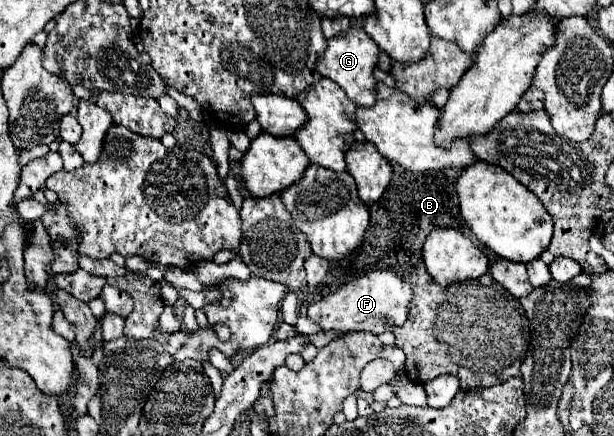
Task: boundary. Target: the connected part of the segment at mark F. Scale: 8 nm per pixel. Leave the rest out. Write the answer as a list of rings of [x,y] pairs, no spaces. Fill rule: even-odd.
[[[369,271],[361,277],[351,279],[343,287],[339,287],[335,293],[327,295],[319,303],[313,303],[307,311],[307,317],[315,321],[323,331],[335,329],[339,333],[351,333],[351,331],[371,331],[371,333],[383,333],[395,325],[401,325],[401,321],[407,319],[409,303],[411,303],[411,287],[405,283],[403,277],[399,277],[393,271]]]

